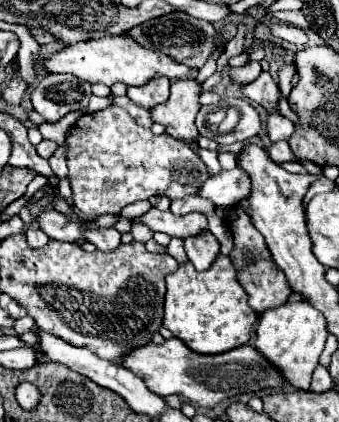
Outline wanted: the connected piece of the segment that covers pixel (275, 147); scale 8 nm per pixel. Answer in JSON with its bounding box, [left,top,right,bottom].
[267,141,297,163]

